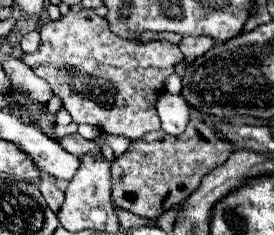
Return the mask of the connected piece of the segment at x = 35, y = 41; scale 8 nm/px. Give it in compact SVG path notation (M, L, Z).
M33 30L33 32L27 32L21 42L19 42L21 50L23 52L35 52L37 46L39 46L39 30Z

